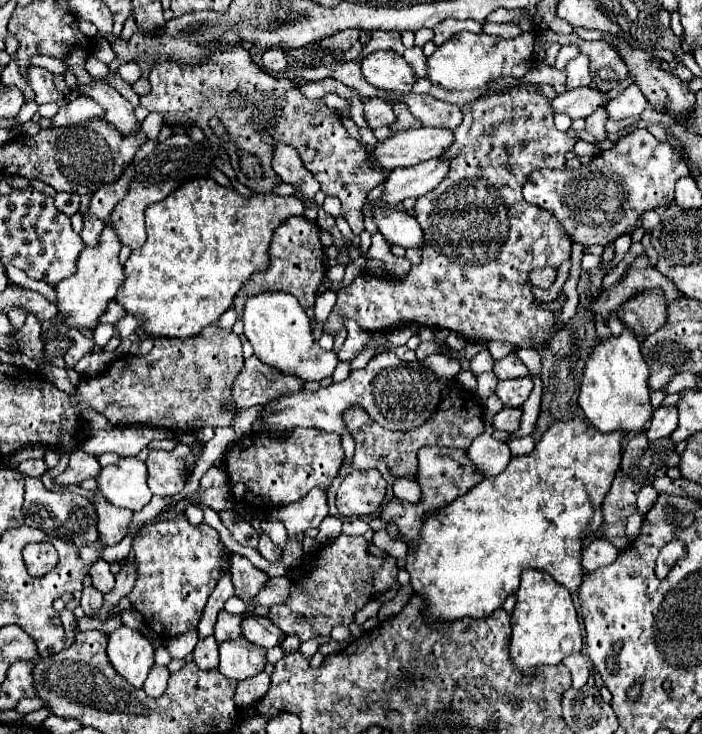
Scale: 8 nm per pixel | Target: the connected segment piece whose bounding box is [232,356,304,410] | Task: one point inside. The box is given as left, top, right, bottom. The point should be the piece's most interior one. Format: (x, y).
(258, 383)

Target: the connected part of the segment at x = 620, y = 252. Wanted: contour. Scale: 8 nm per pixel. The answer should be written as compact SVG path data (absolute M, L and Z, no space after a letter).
M629 234L620 236L615 242L615 257L624 258L632 245L632 239Z

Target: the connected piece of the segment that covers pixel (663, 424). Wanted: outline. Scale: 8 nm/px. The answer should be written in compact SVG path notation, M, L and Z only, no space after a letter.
M660 406L654 410L652 422L646 430L650 440L658 440L664 436L670 436L678 426L678 408L676 406Z

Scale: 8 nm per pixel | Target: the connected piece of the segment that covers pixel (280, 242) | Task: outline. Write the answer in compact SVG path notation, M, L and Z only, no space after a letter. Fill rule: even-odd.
M292 216L292 218L284 220L274 232L268 254L270 254L270 266L262 272L254 272L250 276L250 280L246 282L246 286L234 298L234 308L240 318L242 318L246 296L260 294L266 290L284 290L284 292L290 292L292 296L296 296L298 302L302 304L302 308L314 306L314 300L316 300L314 292L326 274L324 248L318 238L318 226L302 216Z

